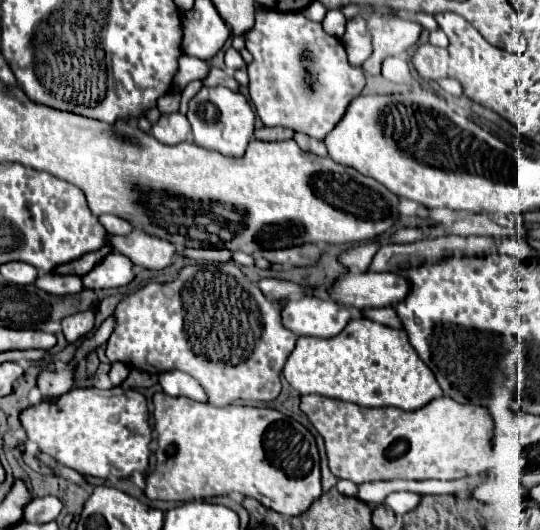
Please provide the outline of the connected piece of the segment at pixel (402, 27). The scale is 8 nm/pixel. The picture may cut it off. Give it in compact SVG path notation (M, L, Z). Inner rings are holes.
M378 16L368 18L372 32L372 56L362 64L362 70L370 76L380 74L380 64L388 56L404 54L420 36L422 26L400 16Z

